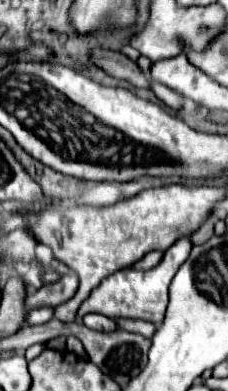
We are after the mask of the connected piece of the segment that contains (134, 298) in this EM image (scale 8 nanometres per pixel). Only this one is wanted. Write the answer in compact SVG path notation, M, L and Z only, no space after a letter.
M179 237L167 251L163 261L149 269L149 271L137 271L137 269L123 269L117 271L115 275L109 275L107 279L103 279L103 283L99 287L95 287L91 291L91 295L83 301L83 305L77 311L75 321L81 323L81 319L87 313L101 313L103 315L131 315L137 319L145 319L151 321L155 325L159 325L163 321L165 309L167 309L167 301L169 301L169 285L173 275L177 273L177 269L183 265L183 261L187 259L189 251L191 251L191 243L187 237Z

